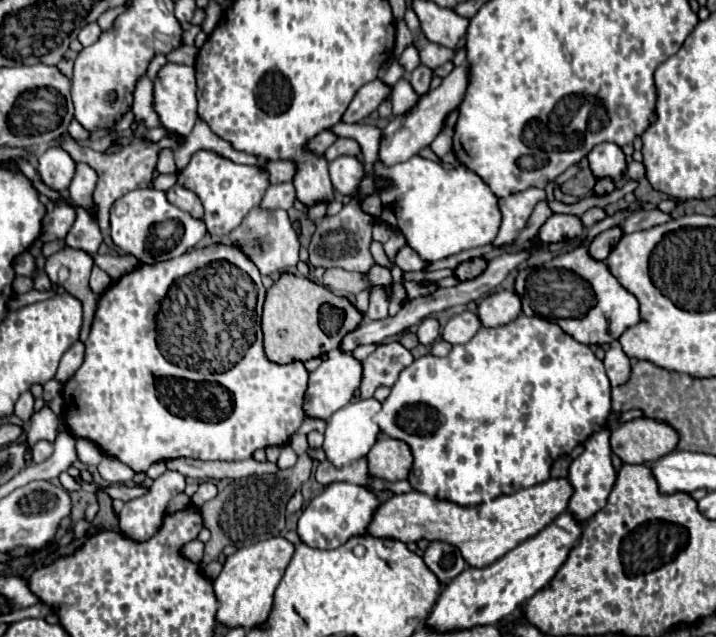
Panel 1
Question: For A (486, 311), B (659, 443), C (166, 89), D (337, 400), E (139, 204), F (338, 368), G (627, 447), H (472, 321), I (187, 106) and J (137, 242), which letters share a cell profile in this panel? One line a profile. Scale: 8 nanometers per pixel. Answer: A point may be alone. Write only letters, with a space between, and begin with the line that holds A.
A
B G
C I
D F
E J
H

